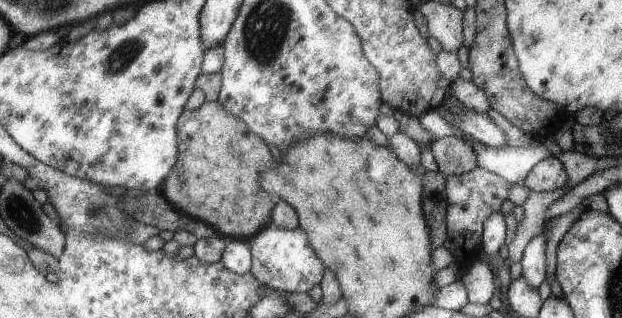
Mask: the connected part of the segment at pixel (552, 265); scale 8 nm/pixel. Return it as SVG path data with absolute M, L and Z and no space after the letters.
M580 204L577 208L573 208L571 212L567 212L567 214L561 214L561 216L555 216L555 218L549 219L550 221L544 227L543 235L545 236L546 245L546 282L550 286L556 278L559 242L571 229L571 226L580 220L580 217L584 214L586 208L587 207Z

